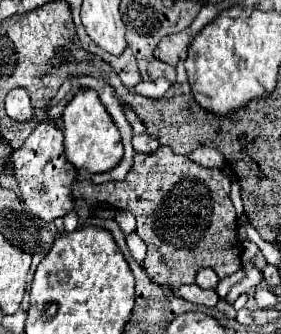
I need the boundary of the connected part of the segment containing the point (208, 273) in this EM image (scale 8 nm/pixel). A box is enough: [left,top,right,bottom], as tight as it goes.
[196,269,218,289]

